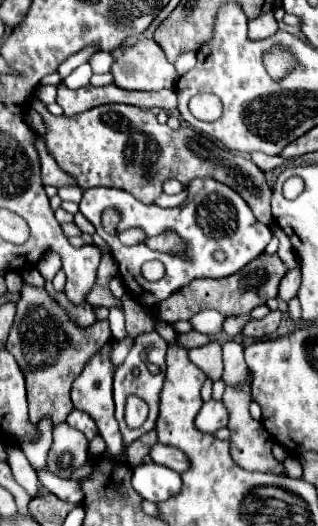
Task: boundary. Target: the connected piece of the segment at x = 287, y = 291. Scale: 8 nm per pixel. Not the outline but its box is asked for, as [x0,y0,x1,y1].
[278,270,300,302]

